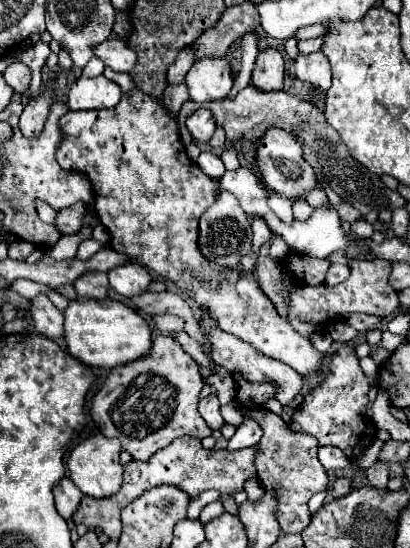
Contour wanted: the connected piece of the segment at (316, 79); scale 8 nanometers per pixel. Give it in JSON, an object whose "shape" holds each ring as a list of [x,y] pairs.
{"shape":[[[322,50],[312,52],[312,54],[298,52],[298,58],[294,60],[294,68],[296,68],[296,78],[300,78],[302,82],[314,84],[320,90],[330,88],[332,68],[330,68],[330,62]]]}

